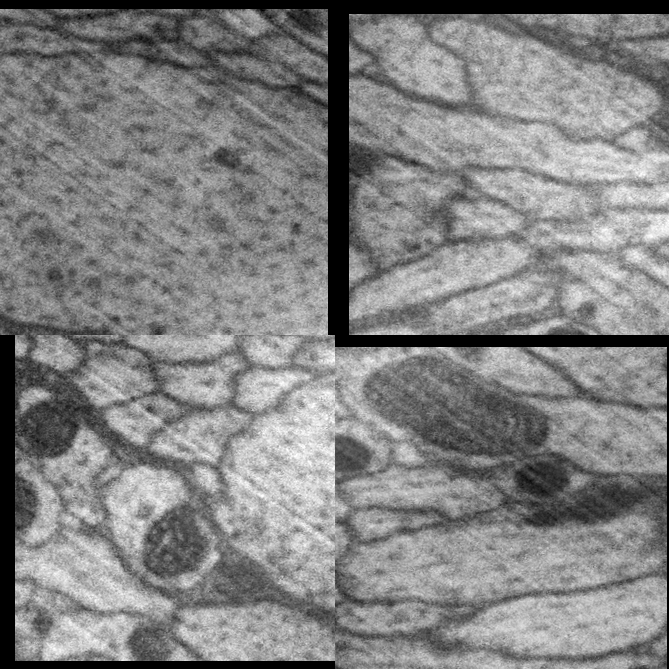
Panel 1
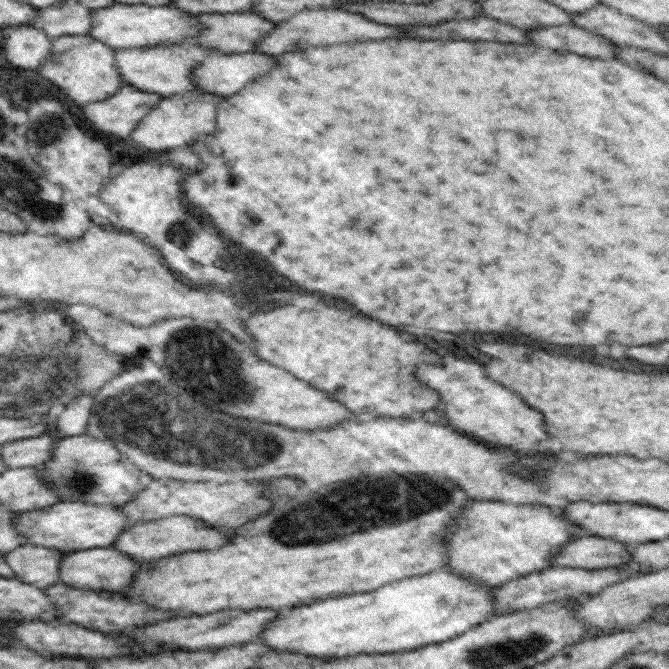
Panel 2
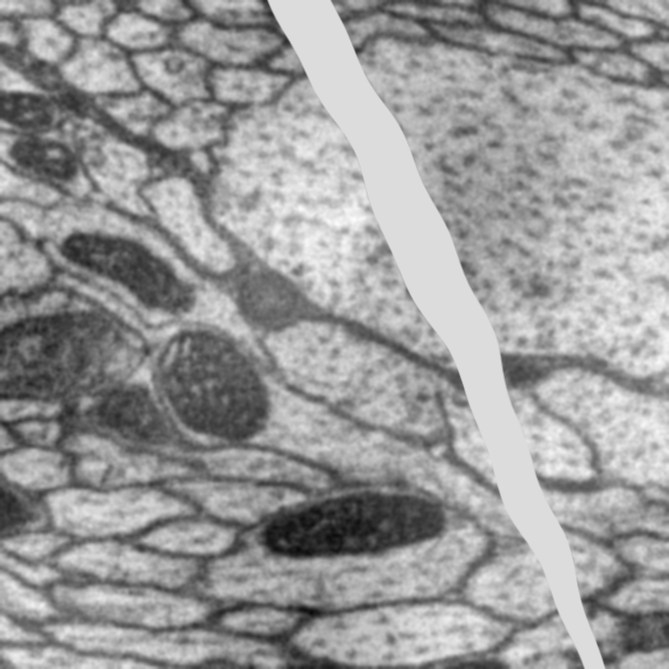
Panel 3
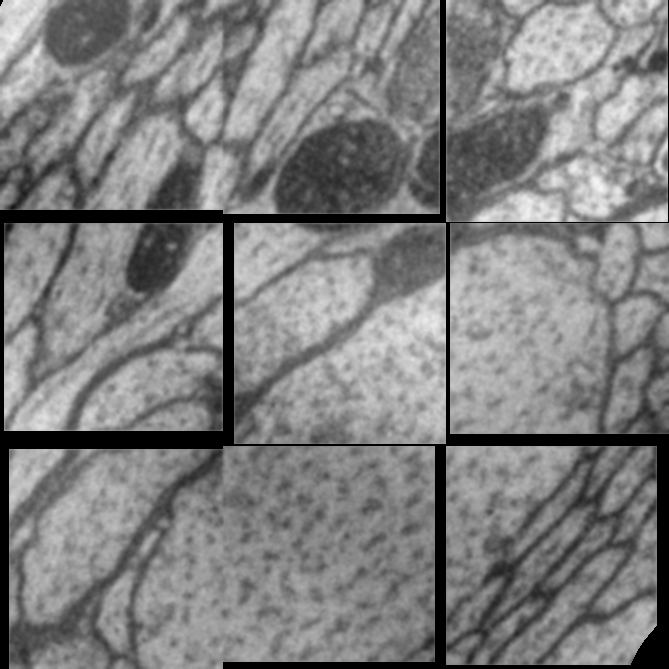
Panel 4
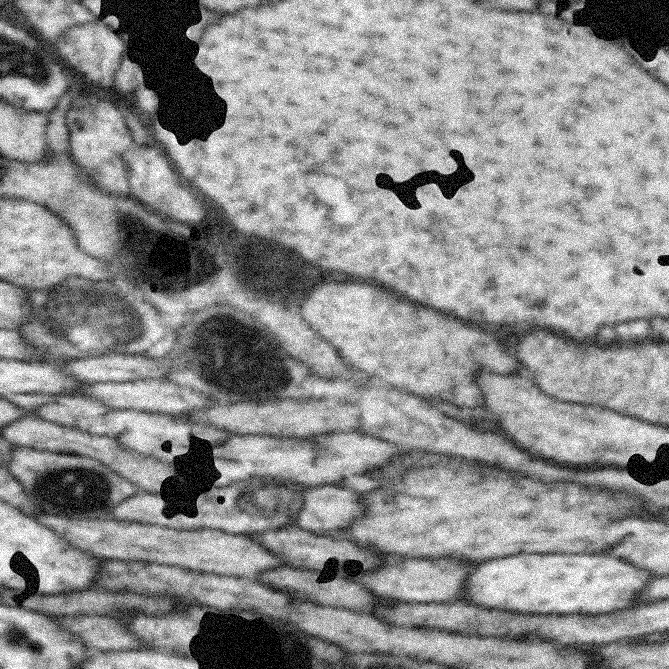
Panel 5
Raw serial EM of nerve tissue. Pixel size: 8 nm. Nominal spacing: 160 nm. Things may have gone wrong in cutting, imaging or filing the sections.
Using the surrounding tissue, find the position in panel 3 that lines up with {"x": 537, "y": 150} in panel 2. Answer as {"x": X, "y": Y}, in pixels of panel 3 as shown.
{"x": 619, "y": 180}

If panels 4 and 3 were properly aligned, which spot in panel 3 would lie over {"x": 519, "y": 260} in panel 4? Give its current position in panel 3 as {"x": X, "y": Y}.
{"x": 228, "y": 201}

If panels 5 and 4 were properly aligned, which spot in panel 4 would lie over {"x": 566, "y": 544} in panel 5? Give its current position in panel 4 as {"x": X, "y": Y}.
{"x": 28, "y": 335}

